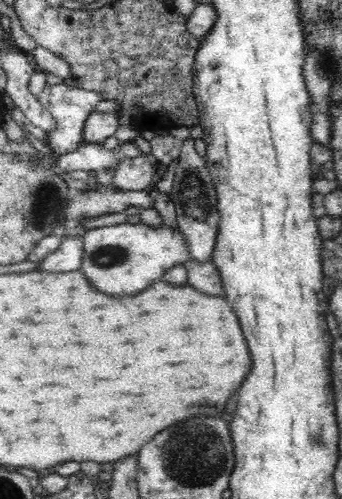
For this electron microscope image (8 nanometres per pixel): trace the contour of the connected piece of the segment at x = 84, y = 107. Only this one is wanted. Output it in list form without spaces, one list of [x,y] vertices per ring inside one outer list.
[[[65,83],[47,84],[38,95],[38,100],[47,112],[55,118],[55,129],[47,131],[48,146],[56,155],[66,155],[76,151],[83,141],[83,127],[95,105],[103,101],[103,94],[99,91],[87,91],[83,88],[71,87]]]

